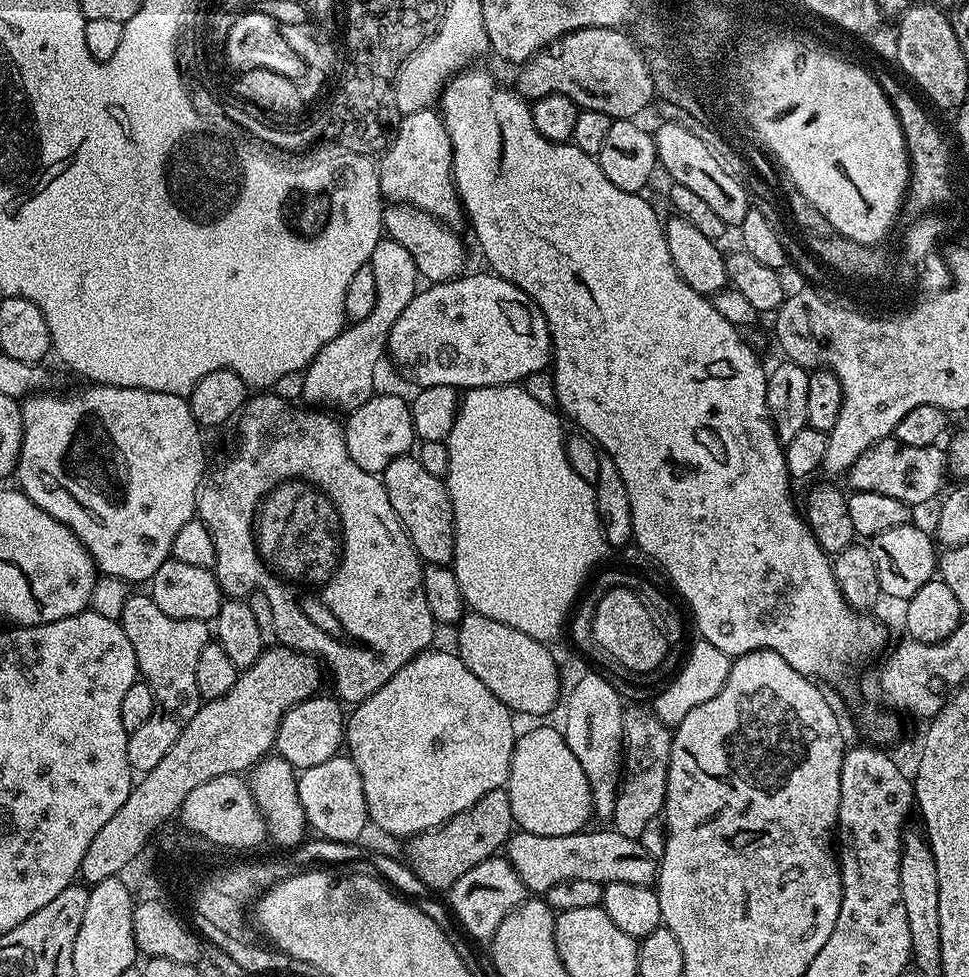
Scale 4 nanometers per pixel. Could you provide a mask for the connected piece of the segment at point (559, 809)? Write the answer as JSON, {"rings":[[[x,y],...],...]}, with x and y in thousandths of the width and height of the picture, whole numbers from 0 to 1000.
{"rings":[[[549,745],[533,754],[526,792],[522,803],[526,829],[531,846],[547,854],[592,854],[604,851],[607,838],[612,838],[611,814],[592,776],[592,768],[582,757],[582,750],[574,745]]]}

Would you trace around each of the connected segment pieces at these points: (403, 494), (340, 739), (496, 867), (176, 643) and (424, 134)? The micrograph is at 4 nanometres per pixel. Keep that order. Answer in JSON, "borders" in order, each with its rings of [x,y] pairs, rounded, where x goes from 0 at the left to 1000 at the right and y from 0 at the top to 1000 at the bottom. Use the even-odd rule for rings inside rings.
{"borders":[[[[428,466],[412,467],[398,477],[394,484],[396,501],[407,518],[407,526],[415,534],[427,563],[438,577],[465,578],[469,571],[469,526],[466,512],[462,509],[462,496],[448,488],[436,477]]],[[[327,710],[321,712],[319,716],[313,716],[308,723],[300,725],[291,735],[287,743],[285,752],[284,769],[295,780],[299,780],[302,786],[313,788],[320,784],[329,784],[336,780],[342,774],[348,773],[352,769],[353,763],[357,757],[357,729],[353,724],[352,718],[346,711]]],[[[513,874],[502,882],[493,882],[489,890],[481,890],[481,895],[477,895],[477,899],[470,901],[461,910],[460,917],[460,925],[470,945],[472,942],[489,961],[504,964],[516,947],[516,941],[543,920],[543,910],[527,882]]],[[[149,608],[149,610],[133,609],[129,619],[126,620],[123,637],[130,653],[134,653],[134,661],[138,661],[143,691],[155,702],[155,706],[159,706],[159,728],[156,729],[155,736],[143,747],[135,749],[130,764],[130,772],[137,791],[148,792],[159,788],[159,784],[163,784],[163,780],[167,780],[167,776],[171,776],[171,772],[175,772],[175,764],[180,764],[180,759],[184,759],[184,751],[188,751],[188,747],[194,742],[196,735],[200,735],[200,731],[204,731],[208,718],[204,710],[204,698],[200,694],[200,690],[204,683],[204,669],[208,669],[208,661],[213,661],[217,657],[217,647],[216,644],[215,647],[211,644],[214,643],[212,636],[175,633],[175,628],[167,628],[167,624],[163,624],[163,620],[153,608]]],[[[449,110],[417,115],[408,128],[409,140],[404,140],[398,155],[391,161],[392,199],[397,206],[406,209],[425,209],[457,229],[471,231],[480,224],[479,210],[471,197],[471,185],[466,183],[466,146],[458,124]]]]}

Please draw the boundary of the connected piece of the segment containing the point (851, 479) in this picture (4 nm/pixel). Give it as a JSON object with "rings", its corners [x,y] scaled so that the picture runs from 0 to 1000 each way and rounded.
{"rings":[[[924,448],[907,450],[905,454],[898,456],[894,465],[890,465],[890,469],[885,469],[885,473],[881,473],[881,477],[877,477],[873,484],[876,501],[918,506],[918,510],[927,510],[927,514],[935,514],[939,518],[954,516],[957,512],[965,513],[971,507],[970,498],[974,495],[974,487],[976,488],[976,463],[973,458],[935,456]]]}

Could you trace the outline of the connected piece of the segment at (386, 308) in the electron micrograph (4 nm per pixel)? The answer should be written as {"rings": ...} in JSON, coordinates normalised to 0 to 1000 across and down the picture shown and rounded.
{"rings":[[[393,244],[390,252],[386,252],[382,269],[386,276],[388,297],[386,317],[382,317],[380,324],[360,331],[344,348],[336,350],[336,354],[332,354],[332,358],[328,358],[325,366],[318,372],[312,388],[314,405],[318,408],[315,410],[319,415],[362,424],[384,408],[389,400],[388,376],[391,375],[392,367],[397,367],[400,343],[407,330],[411,330],[411,321],[415,321],[415,317],[419,317],[419,313],[423,313],[425,308],[427,275],[423,260],[419,260],[419,256],[411,252],[411,248],[399,244]]]}

